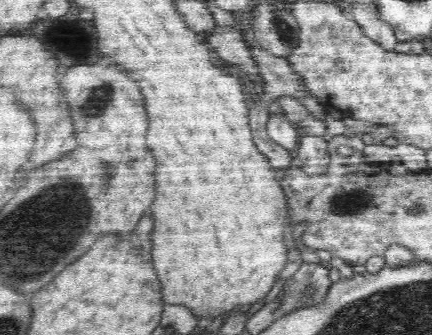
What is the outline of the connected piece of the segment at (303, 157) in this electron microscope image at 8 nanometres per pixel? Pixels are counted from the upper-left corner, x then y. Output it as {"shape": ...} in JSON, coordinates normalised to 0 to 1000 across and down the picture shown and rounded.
{"shape":[[[688,388],[692,433],[681,451],[681,469],[692,499],[708,519],[750,519],[762,501],[759,424],[743,406],[720,403]]]}

